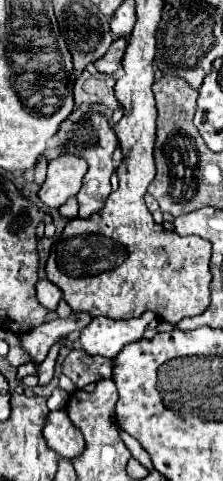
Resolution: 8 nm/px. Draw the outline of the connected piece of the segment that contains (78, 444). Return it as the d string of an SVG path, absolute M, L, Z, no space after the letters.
M54 410L48 414L42 430L48 446L62 458L74 458L84 450L84 438L80 430L72 424L64 410Z

